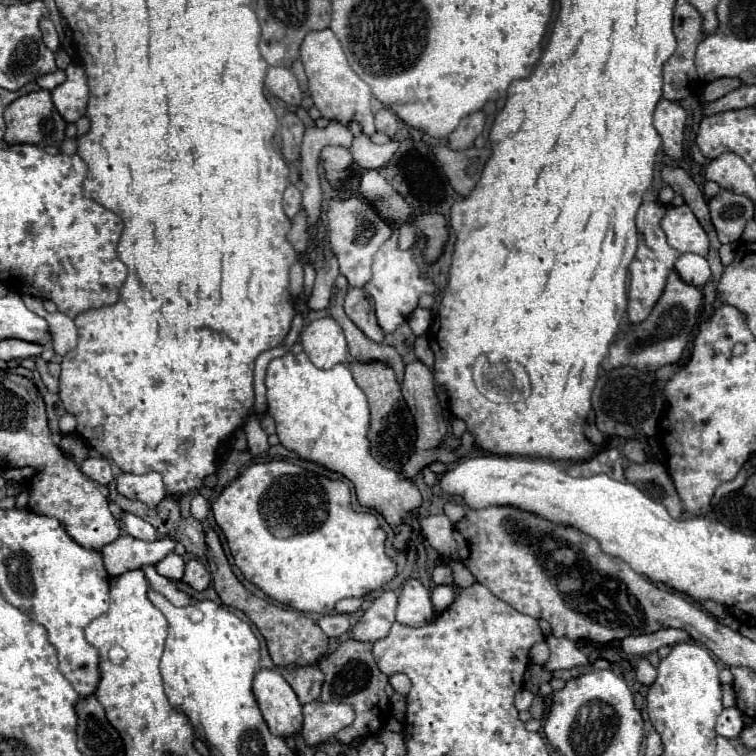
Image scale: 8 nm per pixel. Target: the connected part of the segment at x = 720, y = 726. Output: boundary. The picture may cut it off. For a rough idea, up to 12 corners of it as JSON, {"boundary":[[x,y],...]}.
{"boundary":[[723,709],[717,717],[717,735],[735,739],[743,731],[743,713]]}

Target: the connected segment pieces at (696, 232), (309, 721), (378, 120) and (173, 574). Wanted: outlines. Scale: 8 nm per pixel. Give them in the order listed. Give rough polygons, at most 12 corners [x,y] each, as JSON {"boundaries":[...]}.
{"boundaries":[[[687,205],[667,207],[661,227],[679,253],[707,255],[709,239]],[[347,703],[303,705],[303,739],[319,745],[353,725]],[[391,109],[375,113],[379,133],[393,137],[399,119]],[[169,553],[155,565],[167,579],[183,579],[185,561]]]}

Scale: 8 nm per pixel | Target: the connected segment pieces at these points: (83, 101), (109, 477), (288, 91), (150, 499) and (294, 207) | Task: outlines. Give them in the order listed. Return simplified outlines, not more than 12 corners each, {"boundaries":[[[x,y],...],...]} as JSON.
{"boundaries":[[[71,63],[67,81],[51,91],[67,123],[85,115],[89,89],[81,65]],[[87,457],[81,471],[99,485],[113,481],[111,465],[101,457]],[[269,67],[265,87],[287,105],[303,93],[287,67]],[[121,473],[119,495],[155,507],[165,499],[159,473]],[[289,185],[283,209],[289,219],[301,211],[301,191]]]}

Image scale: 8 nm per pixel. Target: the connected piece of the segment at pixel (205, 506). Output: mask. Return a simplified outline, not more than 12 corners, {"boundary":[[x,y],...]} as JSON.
{"boundary":[[201,495],[191,501],[191,513],[203,521],[209,513],[209,503]]}

